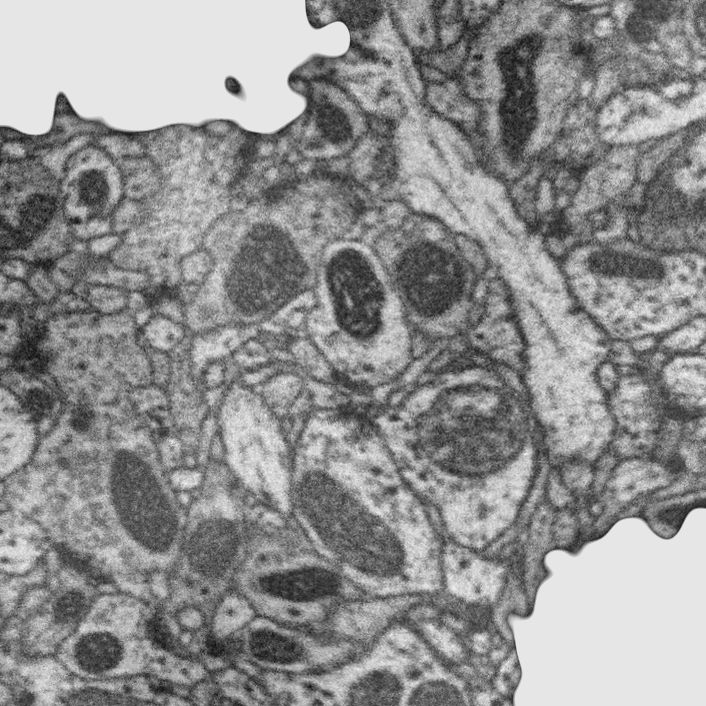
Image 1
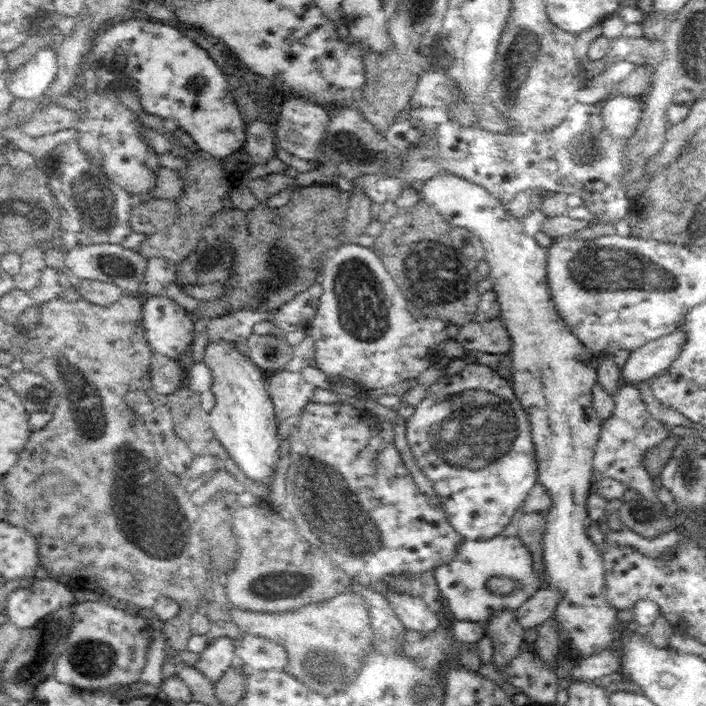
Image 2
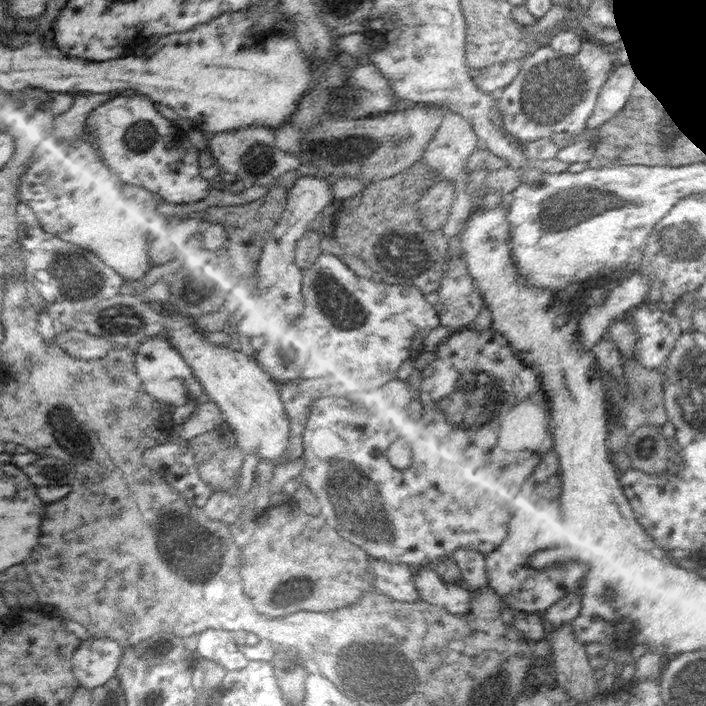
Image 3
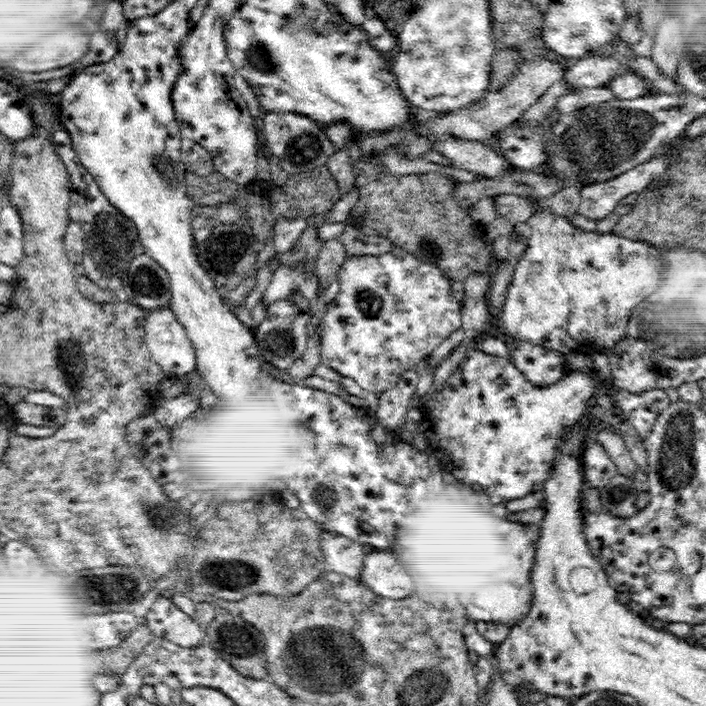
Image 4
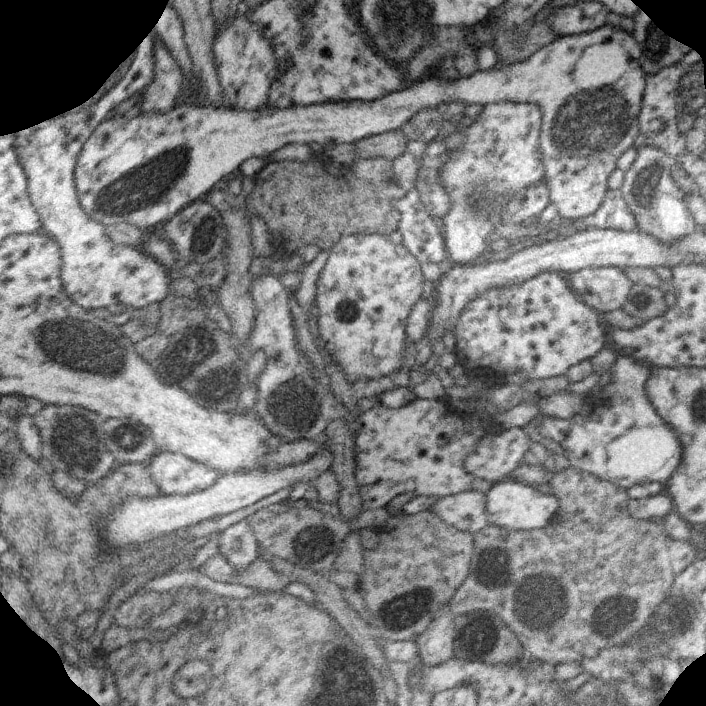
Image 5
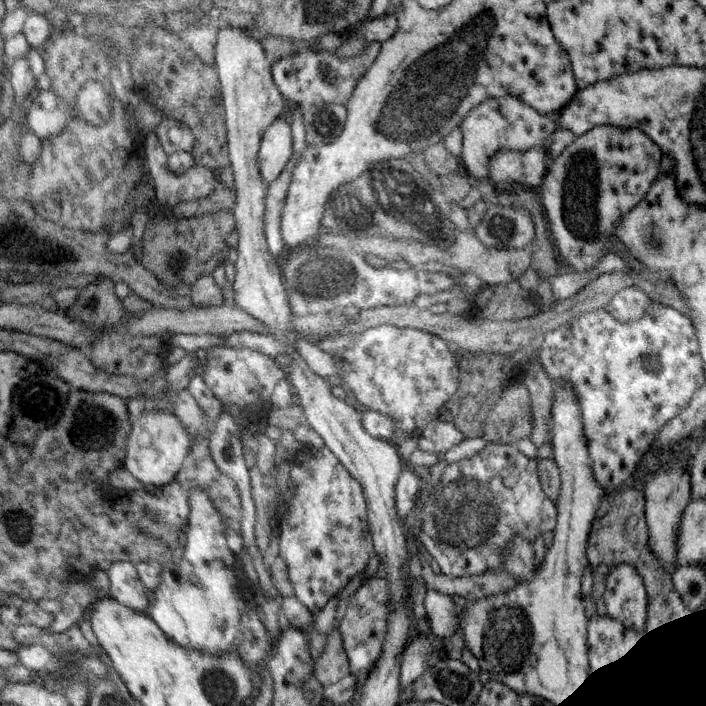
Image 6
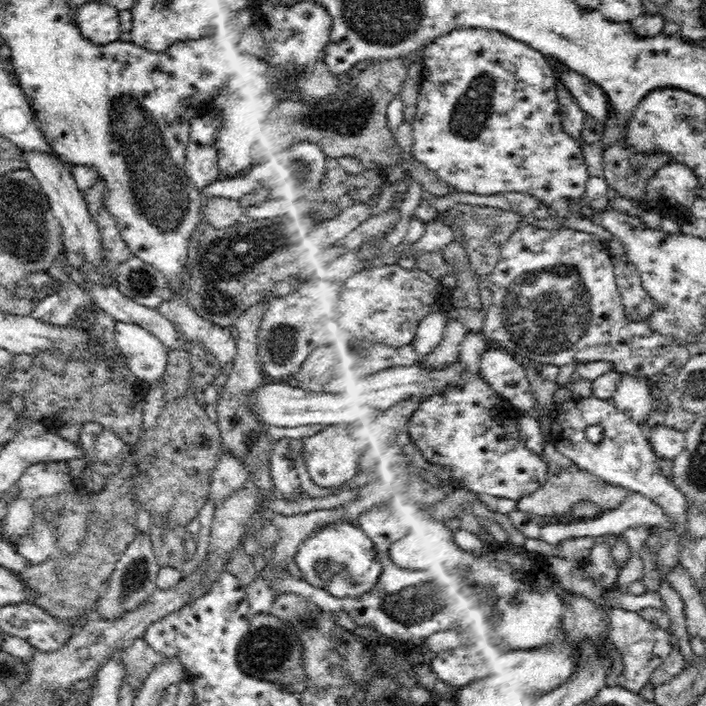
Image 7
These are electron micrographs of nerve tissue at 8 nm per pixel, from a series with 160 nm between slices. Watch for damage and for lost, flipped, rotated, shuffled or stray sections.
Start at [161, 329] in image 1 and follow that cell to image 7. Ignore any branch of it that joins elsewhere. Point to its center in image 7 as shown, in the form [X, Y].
[146, 355]

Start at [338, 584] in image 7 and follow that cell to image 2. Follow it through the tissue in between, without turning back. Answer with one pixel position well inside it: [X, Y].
[415, 613]

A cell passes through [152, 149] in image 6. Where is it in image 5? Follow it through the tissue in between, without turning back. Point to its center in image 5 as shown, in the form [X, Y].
[238, 545]

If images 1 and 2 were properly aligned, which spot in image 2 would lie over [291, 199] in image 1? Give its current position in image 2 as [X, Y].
[300, 209]

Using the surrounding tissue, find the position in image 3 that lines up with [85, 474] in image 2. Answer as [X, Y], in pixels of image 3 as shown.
[119, 533]

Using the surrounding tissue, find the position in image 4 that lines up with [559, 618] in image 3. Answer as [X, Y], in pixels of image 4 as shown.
[502, 630]

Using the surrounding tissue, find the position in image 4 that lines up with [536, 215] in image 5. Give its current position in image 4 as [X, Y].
[581, 362]

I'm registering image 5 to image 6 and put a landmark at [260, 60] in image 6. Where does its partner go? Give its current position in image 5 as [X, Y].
[84, 528]

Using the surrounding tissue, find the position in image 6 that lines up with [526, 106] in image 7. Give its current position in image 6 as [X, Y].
[644, 399]

